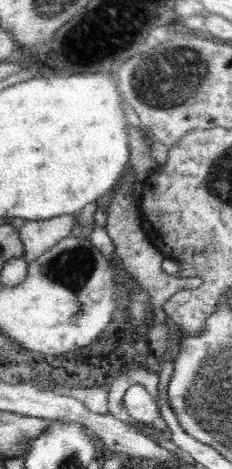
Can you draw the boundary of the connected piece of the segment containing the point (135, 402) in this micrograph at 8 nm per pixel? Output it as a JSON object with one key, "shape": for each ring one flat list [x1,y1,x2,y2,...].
{"shape":[[132,383,123,399,124,408,135,420,149,423,151,427,159,429,167,440,172,440,172,432,161,417,156,401,141,384]]}

